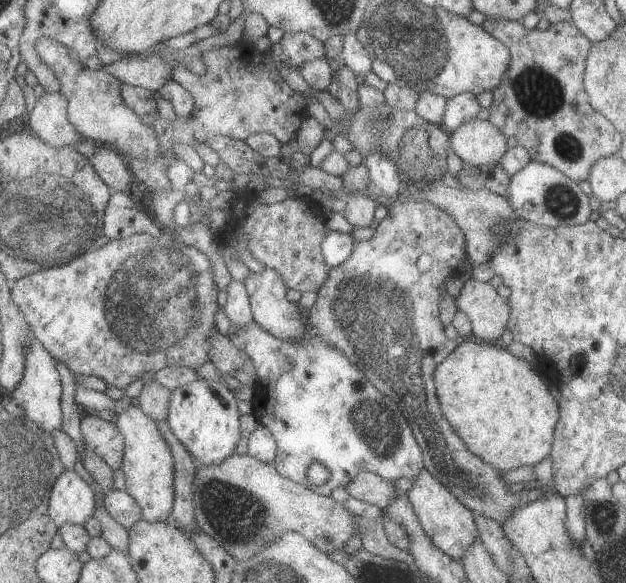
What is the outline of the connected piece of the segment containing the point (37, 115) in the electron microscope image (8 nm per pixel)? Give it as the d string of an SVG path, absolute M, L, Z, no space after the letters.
M46 92L27 117L27 127L49 142L63 148L87 140L70 120L70 101L63 92Z

